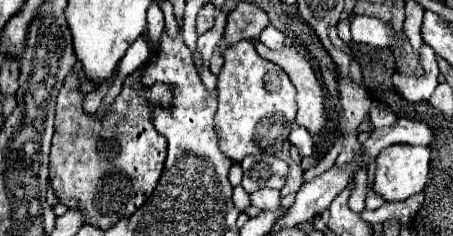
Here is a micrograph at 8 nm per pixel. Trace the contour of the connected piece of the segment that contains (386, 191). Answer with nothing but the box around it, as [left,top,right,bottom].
[373,144,431,200]

